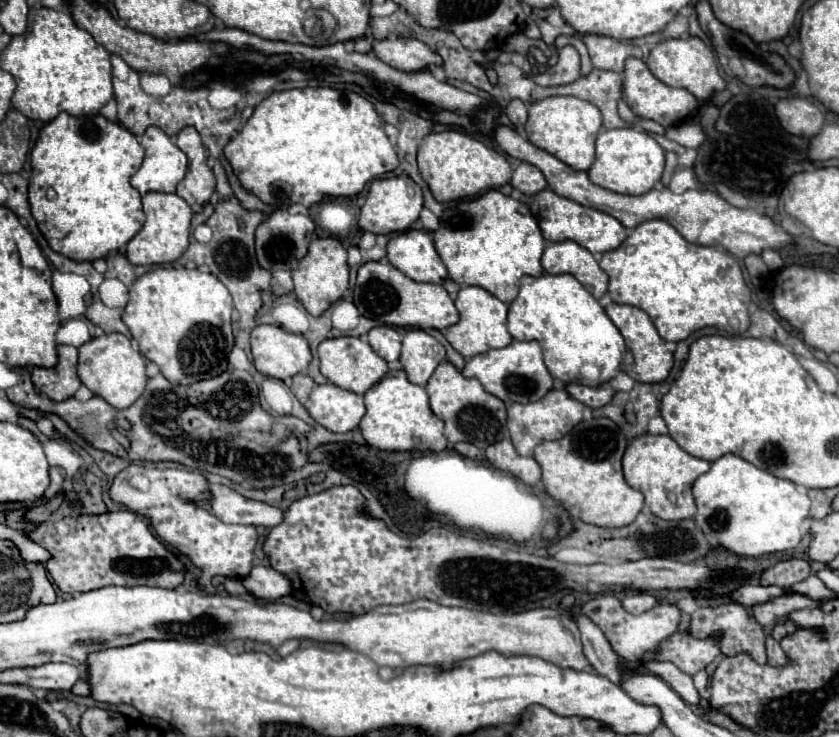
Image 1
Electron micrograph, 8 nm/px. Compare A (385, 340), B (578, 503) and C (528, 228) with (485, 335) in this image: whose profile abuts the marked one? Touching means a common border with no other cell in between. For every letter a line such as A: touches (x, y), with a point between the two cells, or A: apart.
A: apart
B: apart
C: touches (487, 292)

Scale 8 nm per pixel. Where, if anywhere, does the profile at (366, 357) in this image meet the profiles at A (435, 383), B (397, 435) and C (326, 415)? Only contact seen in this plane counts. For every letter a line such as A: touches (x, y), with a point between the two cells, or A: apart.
A: apart
B: touches (375, 383)
C: touches (344, 388)

